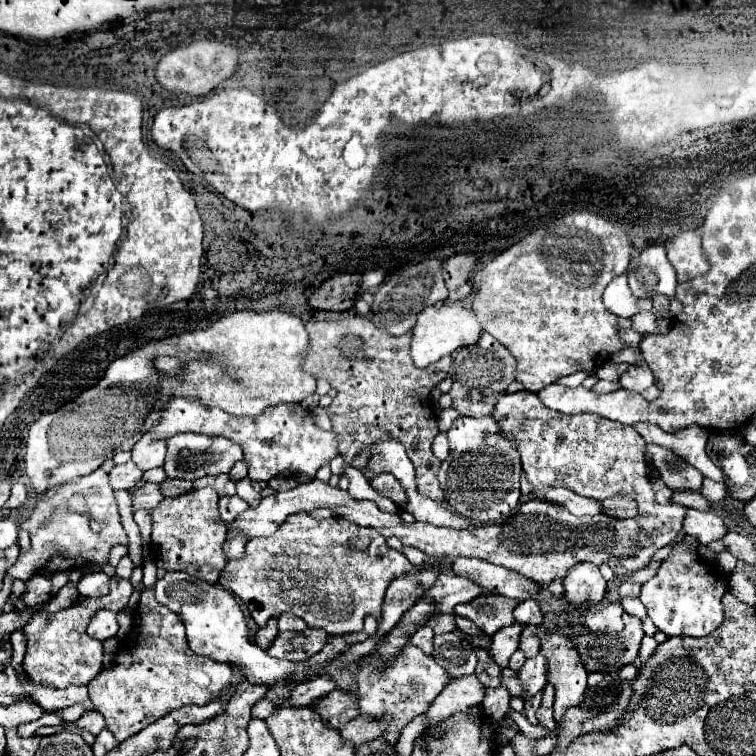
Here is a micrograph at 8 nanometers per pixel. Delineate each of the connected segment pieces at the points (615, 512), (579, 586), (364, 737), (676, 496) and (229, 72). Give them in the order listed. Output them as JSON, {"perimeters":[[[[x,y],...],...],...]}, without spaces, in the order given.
{"perimeters":[[[[613,495],[613,499],[603,499],[601,501],[603,511],[613,517],[635,517],[637,515],[637,501],[625,499],[621,495]]],[[[575,563],[567,571],[563,585],[567,601],[577,605],[581,603],[597,605],[605,595],[607,581],[601,577],[601,571],[595,563]]],[[[359,717],[359,719],[353,719],[349,721],[345,727],[339,729],[341,737],[345,739],[345,743],[351,743],[355,749],[365,745],[365,743],[371,743],[373,739],[377,739],[383,729],[385,729],[387,723],[379,721],[375,723],[373,719],[365,719],[365,717]]],[[[675,491],[673,493],[673,503],[681,503],[689,509],[699,509],[699,511],[707,511],[711,509],[709,501],[699,493],[699,491]]],[[[195,41],[187,47],[179,47],[175,51],[169,51],[159,61],[155,77],[161,83],[161,87],[165,87],[169,91],[189,93],[191,97],[197,97],[197,95],[209,95],[225,79],[233,77],[237,65],[239,65],[239,49],[237,47],[217,43],[217,41]]]]}

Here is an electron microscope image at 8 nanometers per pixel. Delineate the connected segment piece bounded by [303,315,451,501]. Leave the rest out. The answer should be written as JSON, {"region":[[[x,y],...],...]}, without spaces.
{"region":[[[359,315],[337,321],[311,319],[305,323],[305,327],[311,337],[311,349],[303,369],[317,379],[327,379],[331,387],[337,389],[333,403],[327,407],[333,419],[333,431],[345,435],[353,429],[357,433],[355,437],[345,435],[339,449],[343,459],[351,467],[363,469],[371,443],[385,439],[385,435],[397,437],[403,441],[403,445],[407,445],[409,459],[415,465],[419,491],[429,499],[443,501],[443,491],[437,481],[441,461],[431,451],[433,439],[439,433],[431,391],[447,377],[451,357],[443,357],[425,369],[413,367],[409,355],[411,331],[395,337],[387,331],[381,331],[381,327],[373,325],[373,321],[367,317]]]}

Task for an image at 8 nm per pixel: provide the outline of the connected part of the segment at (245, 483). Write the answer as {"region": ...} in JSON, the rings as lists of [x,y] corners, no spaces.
{"region":[[[245,477],[245,479],[241,479],[241,481],[237,481],[237,495],[241,497],[241,499],[245,499],[251,507],[257,507],[259,503],[261,503],[261,493],[257,493],[255,489],[253,489],[253,485],[251,485],[251,481]]]}

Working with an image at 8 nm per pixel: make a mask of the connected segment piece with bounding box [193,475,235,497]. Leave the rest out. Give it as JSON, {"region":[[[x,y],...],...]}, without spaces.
{"region":[[[229,475],[203,477],[203,479],[197,479],[193,485],[195,485],[195,489],[209,485],[209,487],[213,487],[221,497],[223,497],[223,495],[233,495],[233,493],[235,493],[235,483],[229,479]]]}

